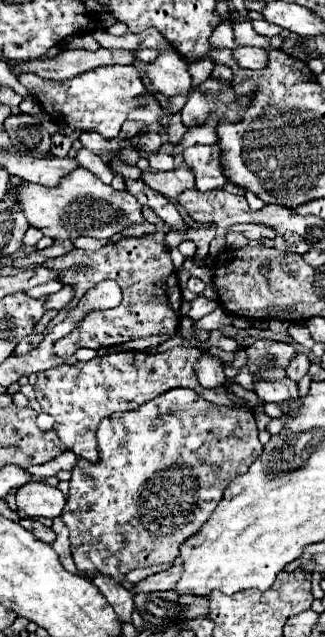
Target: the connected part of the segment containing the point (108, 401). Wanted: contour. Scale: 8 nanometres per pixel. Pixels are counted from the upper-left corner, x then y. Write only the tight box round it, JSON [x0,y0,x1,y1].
[34,348,244,462]

